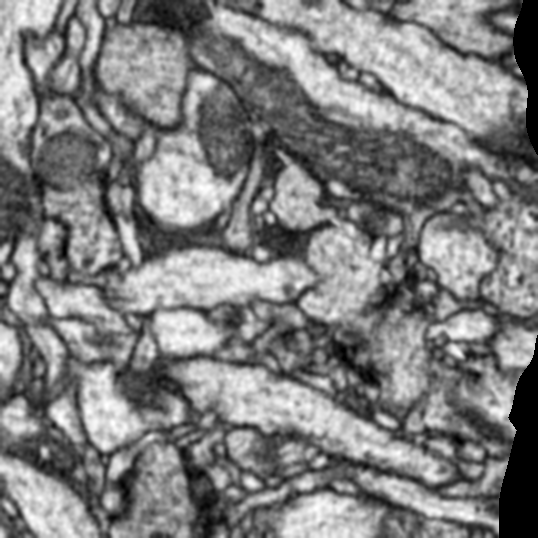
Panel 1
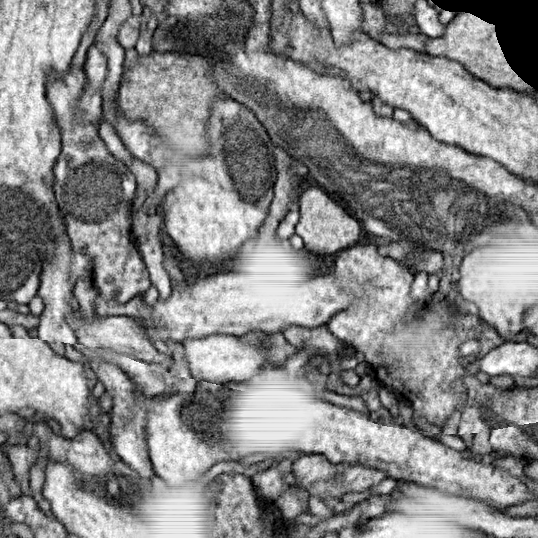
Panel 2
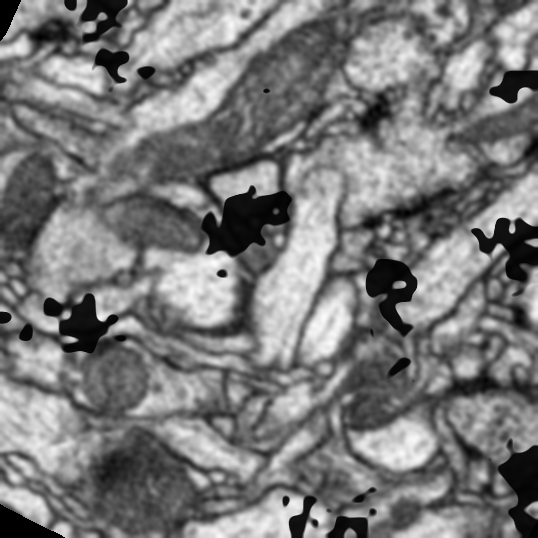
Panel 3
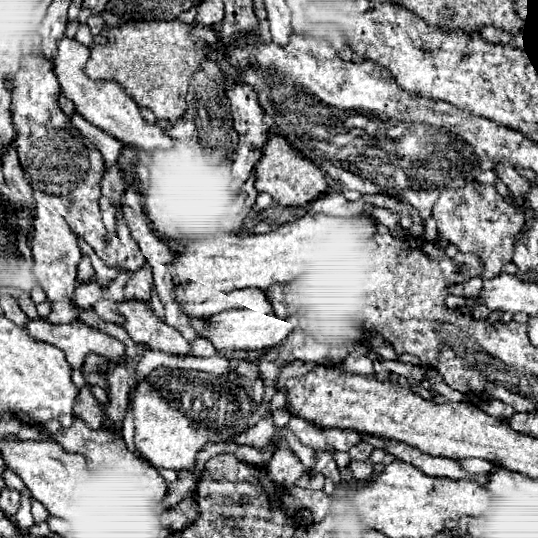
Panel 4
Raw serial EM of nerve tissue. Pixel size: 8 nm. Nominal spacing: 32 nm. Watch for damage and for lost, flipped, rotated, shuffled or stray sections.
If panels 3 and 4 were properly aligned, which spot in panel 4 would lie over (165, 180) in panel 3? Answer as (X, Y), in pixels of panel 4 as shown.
(251, 101)

